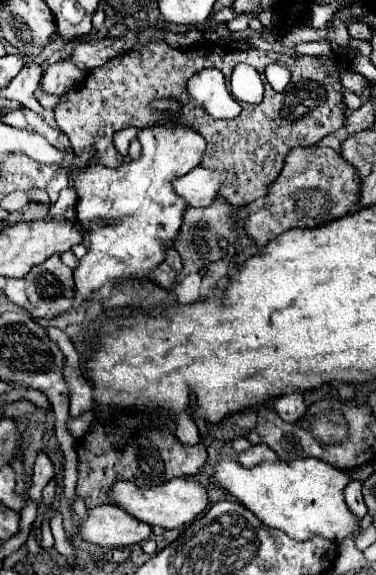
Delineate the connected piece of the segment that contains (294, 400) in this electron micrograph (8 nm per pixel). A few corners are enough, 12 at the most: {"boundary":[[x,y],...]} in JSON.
{"boundary":[[299,392],[277,396],[273,406],[285,422],[297,422],[307,406]]}

